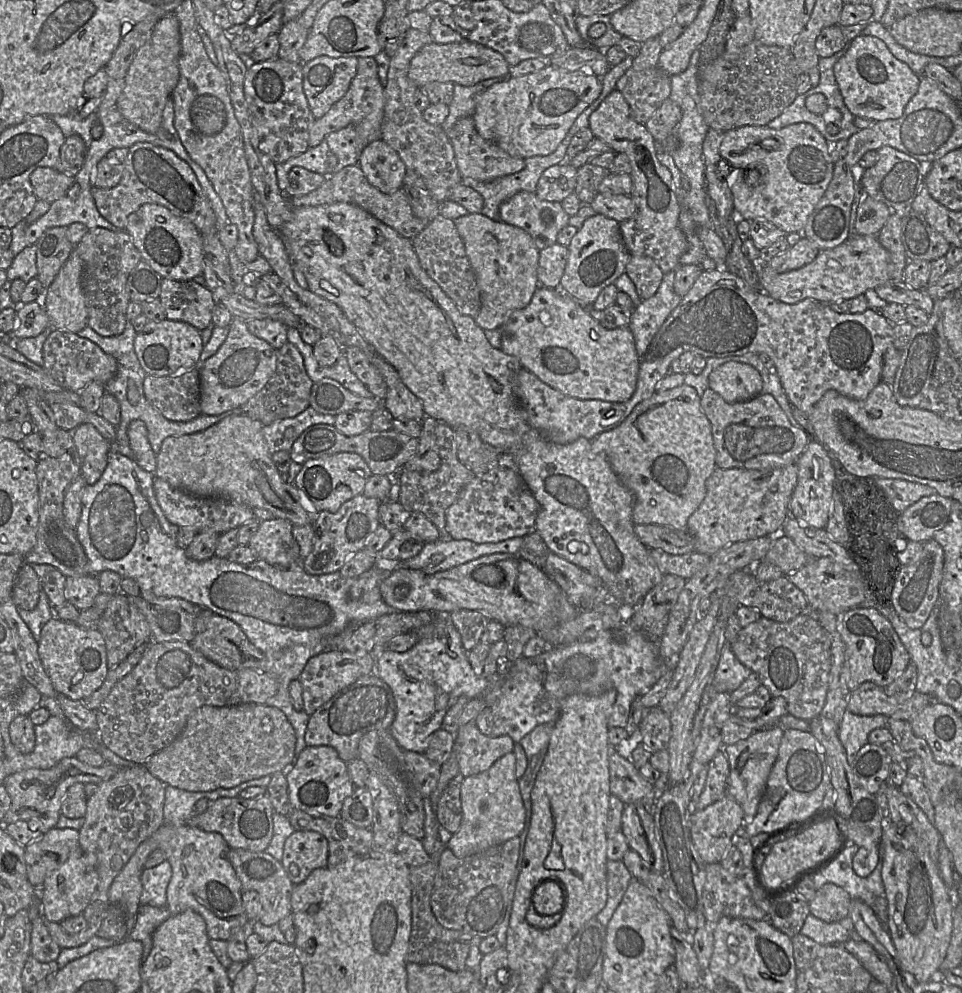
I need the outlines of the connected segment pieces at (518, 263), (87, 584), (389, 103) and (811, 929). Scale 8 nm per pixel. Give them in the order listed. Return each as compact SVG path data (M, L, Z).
M468 213L454 220L454 223L464 242L480 291L481 307L474 319L483 330L498 329L514 311L528 305L540 286L537 277L540 250L525 230L501 220L492 220L481 213Z
M94 573L66 577L66 600L80 611L94 606L95 599L99 593L98 576Z
M409 28L403 41L390 57L387 82L384 86L384 116L381 124L382 139L400 156L406 169L415 171L423 180L431 197L442 204L449 199L451 190L461 183L454 149L441 126L428 123L415 104L418 86L409 78L412 58L425 45L433 42L428 32Z
M809 914L801 928L800 933L811 938L821 945L836 945L850 939L854 932L854 925L851 917L827 923L814 915Z

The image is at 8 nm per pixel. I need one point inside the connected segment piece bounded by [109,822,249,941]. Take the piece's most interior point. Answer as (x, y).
(203, 879)

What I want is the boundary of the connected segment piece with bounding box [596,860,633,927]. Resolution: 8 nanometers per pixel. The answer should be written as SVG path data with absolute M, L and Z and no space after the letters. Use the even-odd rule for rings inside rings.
M608 860L607 867L607 902L597 914L598 921L606 927L633 879L622 860Z

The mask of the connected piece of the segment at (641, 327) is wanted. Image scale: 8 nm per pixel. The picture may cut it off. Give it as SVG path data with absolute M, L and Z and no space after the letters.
M675 271L664 274L655 295L646 300L640 298L634 283L625 272L614 282L618 291L627 293L635 306L629 328L634 336L639 359L644 356L653 337L682 300L674 291L674 280Z

